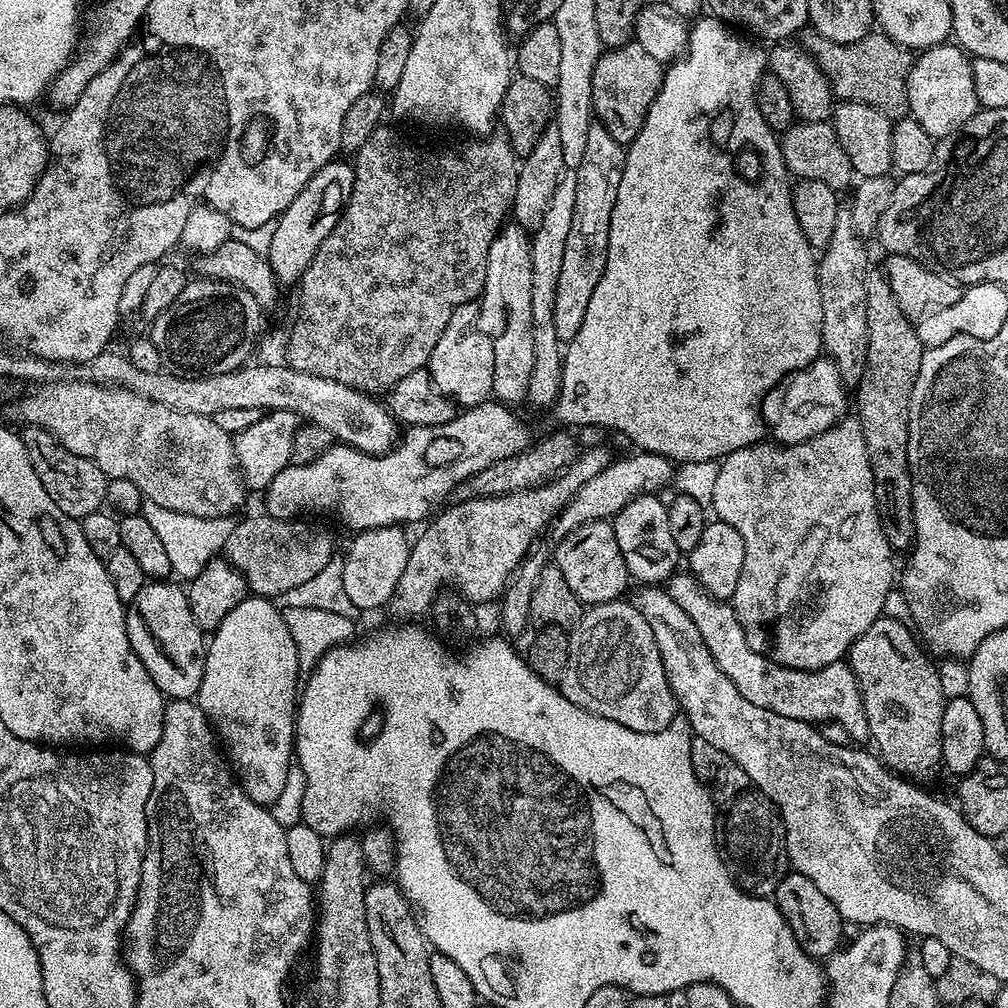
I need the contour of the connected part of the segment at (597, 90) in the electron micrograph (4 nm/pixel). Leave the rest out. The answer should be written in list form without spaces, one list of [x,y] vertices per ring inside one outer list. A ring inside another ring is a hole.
[[[635,42],[601,51],[592,79],[592,110],[595,119],[604,124],[620,144],[631,144],[642,130],[646,114],[660,92],[665,71],[665,65],[658,58],[642,50],[642,46]]]

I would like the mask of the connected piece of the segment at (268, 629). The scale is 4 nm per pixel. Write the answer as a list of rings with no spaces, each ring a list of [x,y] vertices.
[[[250,594],[211,633],[204,653],[202,686],[196,691],[195,699],[212,725],[244,792],[265,806],[271,806],[278,794],[282,794],[286,774],[294,766],[296,709],[301,684],[298,650],[294,650],[294,638],[290,638],[283,611],[271,599]]]

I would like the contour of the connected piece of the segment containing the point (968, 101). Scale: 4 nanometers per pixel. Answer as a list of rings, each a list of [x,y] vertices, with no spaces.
[[[955,42],[923,49],[913,59],[906,94],[911,119],[916,120],[918,126],[922,126],[922,130],[934,138],[957,132],[980,108],[978,94],[974,94],[972,60],[969,53]]]

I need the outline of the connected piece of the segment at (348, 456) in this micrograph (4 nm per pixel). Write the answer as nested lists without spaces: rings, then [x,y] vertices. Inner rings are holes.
[[[489,398],[483,404],[463,409],[445,424],[409,427],[405,431],[408,433],[399,437],[392,451],[385,452],[383,456],[371,456],[348,444],[333,443],[318,458],[305,464],[289,463],[288,467],[274,474],[274,482],[270,482],[270,486],[262,493],[263,511],[279,520],[294,520],[303,517],[303,512],[325,512],[326,515],[341,520],[351,530],[409,526],[408,524],[416,524],[419,520],[427,521],[451,497],[452,488],[458,486],[463,479],[486,470],[494,462],[502,462],[502,458],[510,458],[526,451],[533,443],[534,435],[532,436],[531,430],[520,428],[512,412],[515,411]]]

